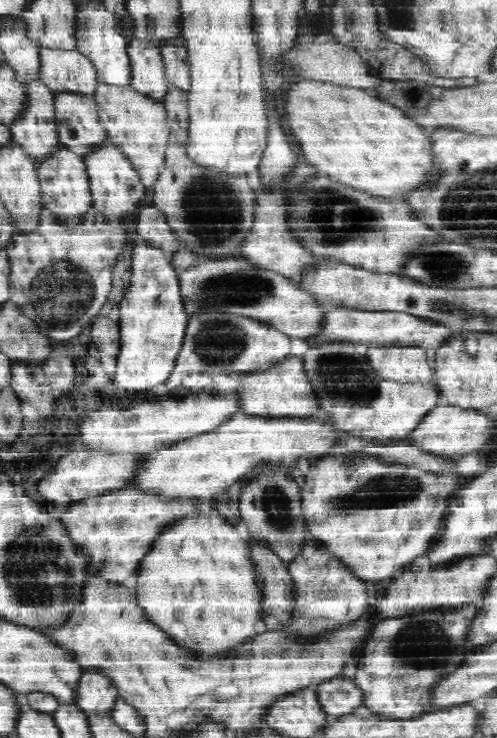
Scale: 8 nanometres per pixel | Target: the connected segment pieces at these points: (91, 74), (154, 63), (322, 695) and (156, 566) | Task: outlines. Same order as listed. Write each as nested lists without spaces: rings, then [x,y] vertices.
[[[41,48],[42,82],[54,95],[62,93],[92,96],[96,94],[98,79],[93,62],[77,50]]]
[[[134,36],[128,54],[132,61],[132,88],[163,105],[172,86],[165,73],[160,46]]]
[[[340,677],[314,688],[331,721],[354,715],[365,705],[365,693],[354,683]]]
[[[196,514],[168,526],[162,538],[141,560],[137,571],[137,588],[134,590],[138,605],[146,612],[148,620],[158,626],[181,649],[190,650],[196,660],[217,662],[232,658],[232,650],[244,646],[258,637],[258,624],[264,622],[265,582],[258,573],[260,564],[254,558],[253,545],[246,528],[232,526],[216,514]]]

